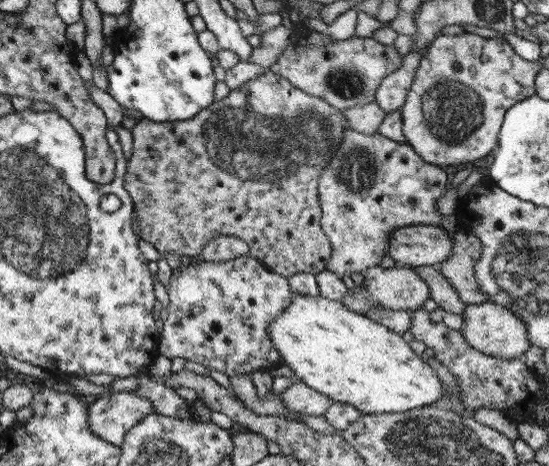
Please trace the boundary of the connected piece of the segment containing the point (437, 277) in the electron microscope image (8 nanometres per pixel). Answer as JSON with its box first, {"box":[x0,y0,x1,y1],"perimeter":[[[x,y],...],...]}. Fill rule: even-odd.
{"box":[414,263,466,314],"perimeter":[[[440,263],[414,267],[414,269],[429,285],[432,292],[431,300],[434,300],[444,311],[464,314],[466,304],[461,300],[453,285],[442,275]]]}

